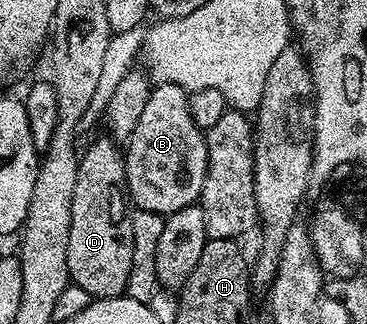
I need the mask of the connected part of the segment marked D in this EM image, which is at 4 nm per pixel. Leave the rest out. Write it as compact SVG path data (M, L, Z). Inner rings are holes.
M92 139L81 153L76 190L72 190L72 222L68 230L70 279L84 286L91 298L123 295L132 270L132 222L128 211L126 158L123 149L113 139L105 139Z

